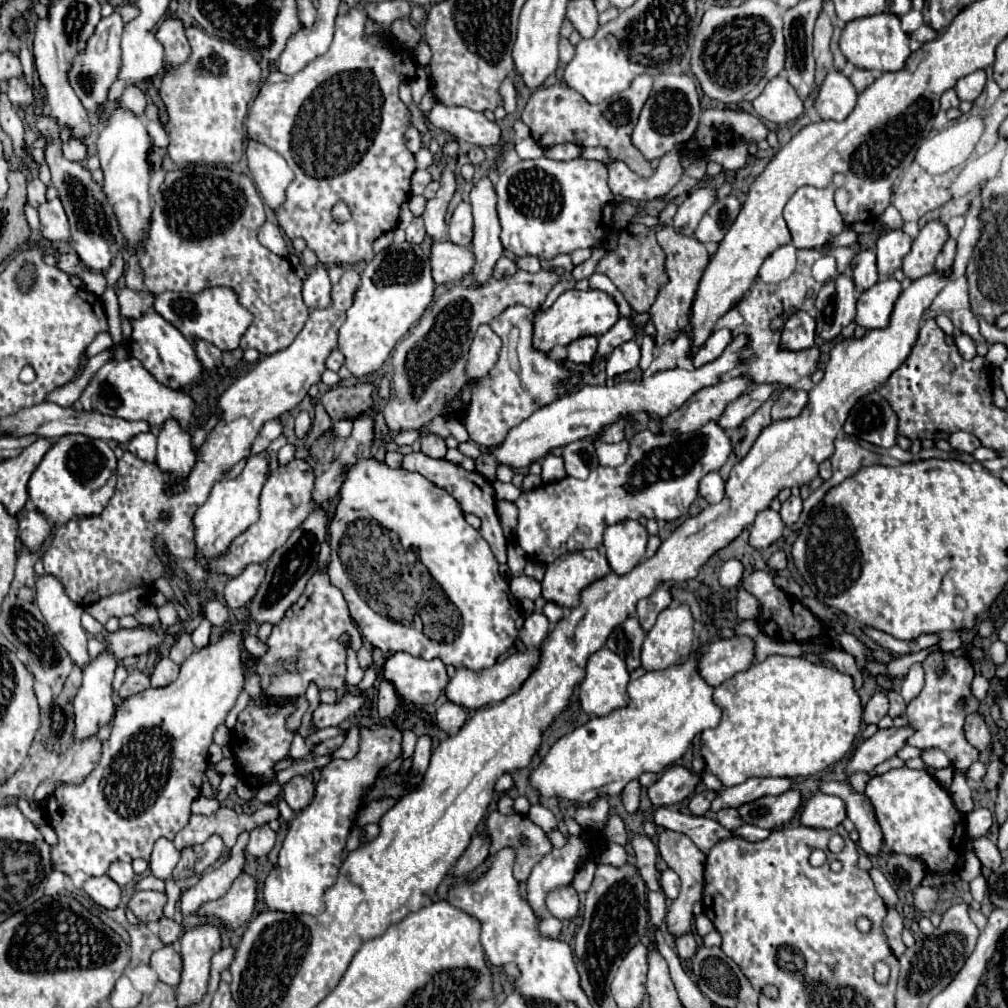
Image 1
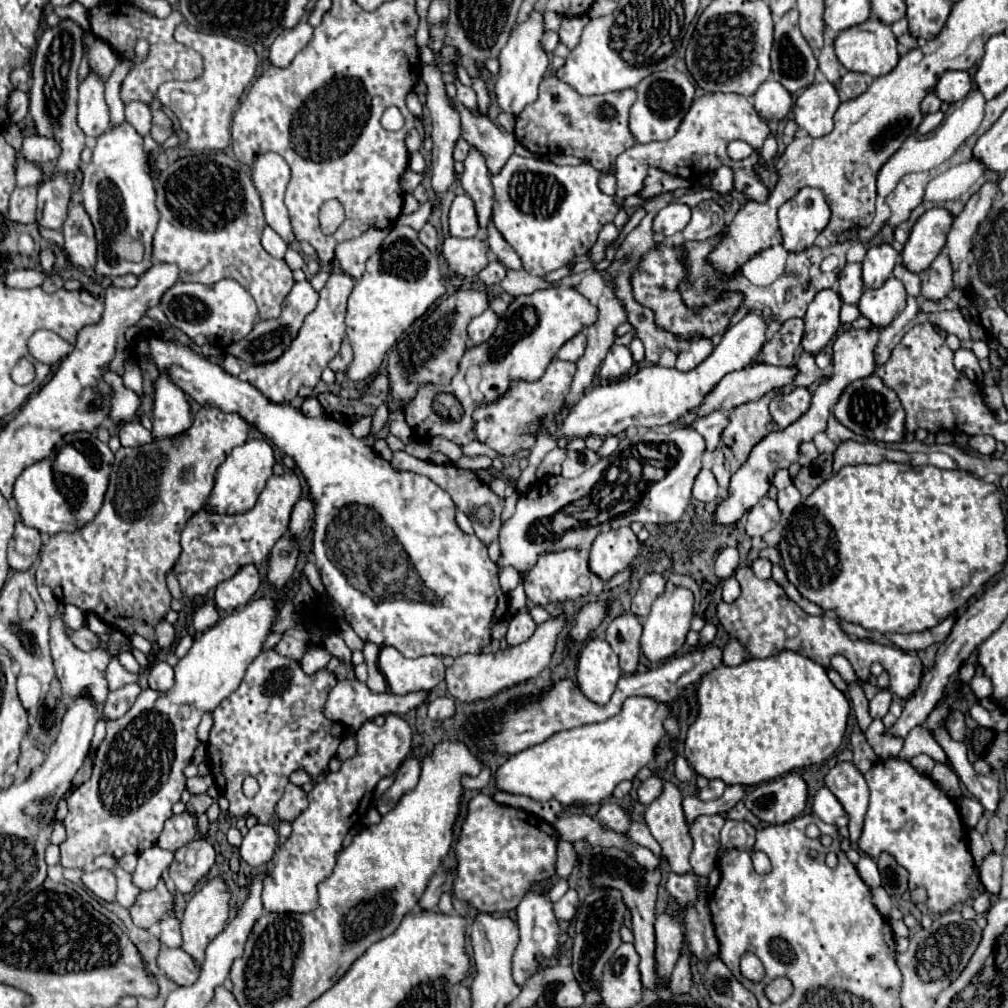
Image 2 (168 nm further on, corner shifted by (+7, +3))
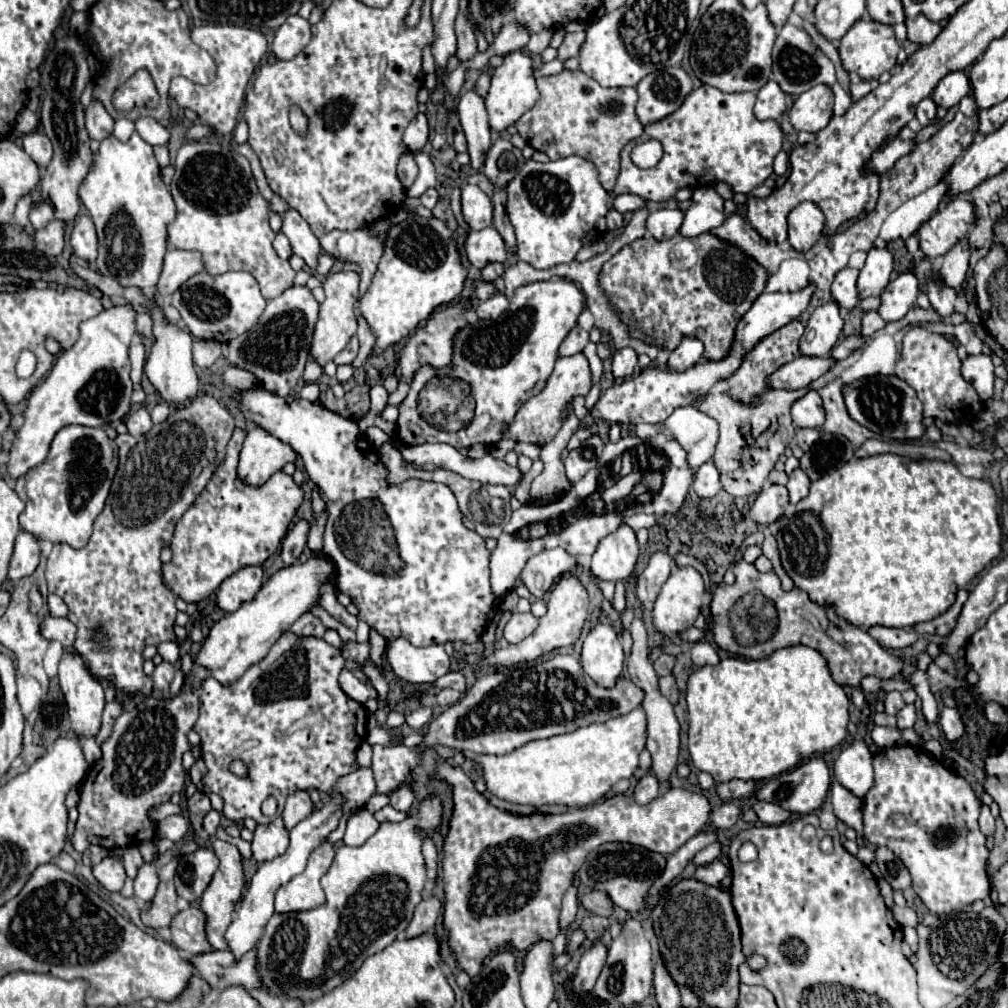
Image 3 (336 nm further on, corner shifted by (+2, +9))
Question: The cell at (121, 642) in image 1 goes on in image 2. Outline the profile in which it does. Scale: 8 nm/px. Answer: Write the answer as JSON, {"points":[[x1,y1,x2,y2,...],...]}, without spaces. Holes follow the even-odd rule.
{"points":[[79,628,79,630,75,630,73,634,71,634,71,640,73,640,73,644,77,646,77,648,81,648,81,650,95,650,95,648,101,648,101,640,99,640,99,636,95,634,95,632,91,632,89,628]]}

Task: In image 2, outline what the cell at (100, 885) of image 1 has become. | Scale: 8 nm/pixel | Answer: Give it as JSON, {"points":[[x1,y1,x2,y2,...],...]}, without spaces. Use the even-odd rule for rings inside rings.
{"points":[[93,870,93,872,83,872,81,882,101,900,113,902,115,900,115,876,109,870]]}

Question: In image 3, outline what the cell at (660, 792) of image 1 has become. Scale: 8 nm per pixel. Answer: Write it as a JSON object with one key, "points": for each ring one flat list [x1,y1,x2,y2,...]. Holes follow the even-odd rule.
{"points":[[646,774,640,778,640,782,634,788,634,800,638,804,648,804,658,796,658,792,660,792,658,778,654,774]]}

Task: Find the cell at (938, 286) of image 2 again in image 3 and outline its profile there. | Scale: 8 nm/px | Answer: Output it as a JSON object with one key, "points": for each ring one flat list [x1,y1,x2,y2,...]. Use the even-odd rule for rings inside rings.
{"points":[[934,280,928,288,928,298,932,308,942,316,952,316,954,314,954,302,956,302,956,290,942,286,938,280]]}

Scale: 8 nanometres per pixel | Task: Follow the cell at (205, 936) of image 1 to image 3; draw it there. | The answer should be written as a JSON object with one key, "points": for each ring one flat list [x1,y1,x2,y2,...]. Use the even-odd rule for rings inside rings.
{"points":[[208,812,206,818,204,818,204,830,212,842,212,848,214,848,214,854,218,856,220,860,220,868,216,872,216,876,212,878,210,886,206,888,206,892,202,894,202,900,200,900,200,908,202,912,206,914,206,936,208,936,208,942,216,948,216,950,228,950,226,946,226,938,224,938,224,932,228,928,228,924,232,922,232,912,234,912,234,906,236,902,240,900,242,896,242,888,244,888,244,868,242,868,242,858,240,858,240,852,234,844,228,844,224,840,218,840,216,838,216,828,218,828,218,812]]}

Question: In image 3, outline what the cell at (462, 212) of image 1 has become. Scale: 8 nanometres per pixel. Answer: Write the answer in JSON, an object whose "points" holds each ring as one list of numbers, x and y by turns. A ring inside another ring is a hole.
{"points":[[474,184,462,188,462,212,472,230,492,226,492,200]]}

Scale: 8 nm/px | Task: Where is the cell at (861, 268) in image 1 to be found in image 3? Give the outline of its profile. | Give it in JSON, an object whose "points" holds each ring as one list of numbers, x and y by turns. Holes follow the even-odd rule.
{"points":[[844,268,836,274,832,284,832,300,846,310,852,310,858,304,858,290,856,290,856,278,858,270]]}

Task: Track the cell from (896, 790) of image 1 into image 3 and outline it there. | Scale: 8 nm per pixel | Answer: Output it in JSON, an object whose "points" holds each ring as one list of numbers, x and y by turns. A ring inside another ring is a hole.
{"points":[[892,746,892,748,886,748,886,750,880,750,876,756,874,756,874,786,868,790,868,794,864,796,864,838,868,844,872,846,886,846,890,848,900,860,902,864,908,868,910,876,912,876,912,888,914,892,918,894,918,898,922,900,922,904,932,912,932,914,950,914,950,912,956,912,956,910,962,910,966,906,970,906,974,900,984,900,986,896,990,896,990,880,988,880,988,874,986,874,986,860,988,860,988,848,986,848,986,836,982,834,980,826,978,826,978,816,980,816,980,800,976,798,976,794,972,792,970,784,958,776,958,774,952,774,950,770,946,770,940,762,936,762,934,758,930,758,926,752,922,752,920,748,914,748,914,746]]}

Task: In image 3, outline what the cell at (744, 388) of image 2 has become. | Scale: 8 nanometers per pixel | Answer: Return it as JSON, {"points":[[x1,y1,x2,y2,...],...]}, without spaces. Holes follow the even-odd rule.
{"points":[[796,356,792,362,778,368,774,374,768,376,770,388,784,388,784,390,800,390,806,388,810,382,826,374,834,366,832,356,812,358,812,356]]}

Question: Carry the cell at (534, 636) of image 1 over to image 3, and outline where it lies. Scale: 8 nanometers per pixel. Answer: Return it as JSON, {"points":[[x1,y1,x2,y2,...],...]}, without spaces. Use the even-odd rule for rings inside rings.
{"points":[[530,612,528,614,512,614,504,628,504,638,508,644,518,644,526,636,530,636,538,626,538,618,534,618]]}

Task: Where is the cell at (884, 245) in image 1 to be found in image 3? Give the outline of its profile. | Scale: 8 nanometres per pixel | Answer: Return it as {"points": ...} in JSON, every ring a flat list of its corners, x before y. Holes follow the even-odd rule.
{"points":[[872,248,868,252,868,260,866,260,864,268,860,270,860,276,858,276,858,282,856,282,860,298,882,294,882,290,890,282,892,262,894,262,894,258,888,250]]}

